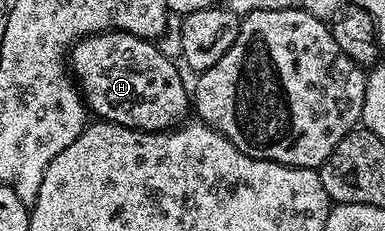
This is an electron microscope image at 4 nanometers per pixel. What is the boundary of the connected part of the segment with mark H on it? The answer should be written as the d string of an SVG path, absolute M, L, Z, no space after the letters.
M106 30L104 34L90 34L88 38L81 38L75 43L71 51L71 74L81 91L86 107L92 113L94 110L98 119L132 130L160 132L172 130L190 117L190 87L185 87L176 64L157 45L156 41L140 38L125 30Z

